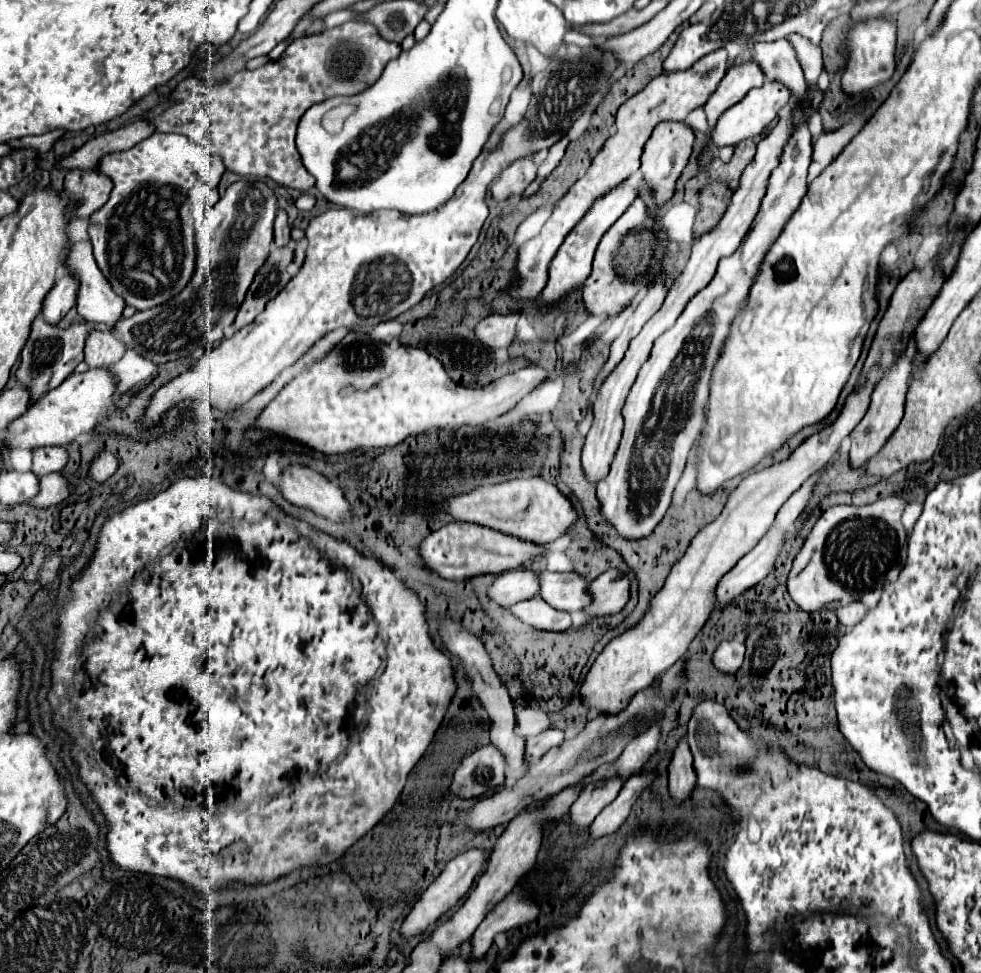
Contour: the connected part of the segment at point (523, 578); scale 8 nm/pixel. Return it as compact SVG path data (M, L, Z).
M508 570L498 574L488 586L488 598L506 608L508 604L536 596L536 588L538 584L534 570Z

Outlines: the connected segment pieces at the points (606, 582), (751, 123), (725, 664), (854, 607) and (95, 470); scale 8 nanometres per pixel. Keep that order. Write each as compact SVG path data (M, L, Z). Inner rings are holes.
M608 570L602 576L598 576L588 586L590 604L584 606L582 610L584 614L582 626L594 618L620 612L628 602L628 592L630 592L630 582L618 570Z
M764 82L764 86L760 88L752 88L738 104L734 104L732 108L728 108L720 118L718 122L714 124L714 128L710 130L710 142L712 146L716 148L722 148L722 146L736 146L740 144L742 140L748 140L748 138L754 138L758 134L762 134L768 124L778 116L778 112L788 104L790 96L788 96L788 90L782 86L782 84L772 84L772 82Z
M734 638L730 642L722 642L712 658L714 666L724 674L736 674L744 662L744 640Z
M850 602L838 610L838 620L846 628L852 628L854 624L858 624L866 616L866 612L868 612L868 608L862 602Z
M100 452L90 466L90 476L98 482L104 482L108 476L112 476L116 472L116 468L118 468L118 460L114 458L114 454Z

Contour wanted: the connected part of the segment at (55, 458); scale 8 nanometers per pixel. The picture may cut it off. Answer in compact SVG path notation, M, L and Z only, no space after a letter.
M48 446L34 450L34 464L32 472L42 478L52 472L62 472L68 464L68 450L64 446Z

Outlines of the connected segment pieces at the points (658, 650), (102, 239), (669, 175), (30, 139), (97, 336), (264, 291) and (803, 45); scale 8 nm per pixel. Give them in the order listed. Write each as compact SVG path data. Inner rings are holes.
M868 374L868 384L860 392L852 392L848 396L834 424L826 426L818 434L812 434L804 444L794 450L788 460L754 472L738 484L738 488L728 496L724 512L712 524L702 528L698 536L694 536L688 552L682 556L680 562L674 564L664 588L654 596L650 612L644 616L644 620L636 628L614 638L596 658L580 688L580 696L588 708L606 714L620 712L620 708L628 704L636 690L652 684L660 672L670 668L686 654L690 642L706 624L712 612L712 588L716 588L720 576L724 576L724 572L728 572L728 568L732 568L732 564L736 564L740 556L756 546L760 536L768 532L780 506L804 484L804 480L824 468L838 454L840 442L862 420L870 404L874 384L874 376Z
M154 132L130 150L102 156L98 172L108 176L114 188L110 192L108 202L96 214L90 216L88 234L98 268L112 284L112 290L126 302L126 306L132 306L138 312L160 306L178 292L182 292L182 288L190 282L196 270L196 234L190 218L190 200L198 196L198 192L218 190L218 182L225 171L226 167L220 157L210 154L208 150L202 153L202 146L197 146L182 134ZM154 240L164 240L168 252L166 248L156 250Z
M660 122L650 140L644 146L644 154L642 154L642 166L640 172L644 176L644 180L650 182L654 194L656 194L656 202L662 204L666 202L672 194L674 194L674 184L682 172L682 168L686 166L690 152L692 152L692 144L694 144L694 130L690 126L686 126L684 122Z
M58 128L58 130L52 130L52 132L46 132L46 134L40 134L40 136L26 136L26 138L20 138L20 140L12 140L8 144L12 144L14 148L32 148L36 150L40 156L46 154L48 150L52 150L54 142L58 138L62 138L66 134L66 130Z
M94 330L86 338L86 364L90 368L106 368L116 364L124 356L124 344L108 330Z
M292 246L272 248L268 264L264 264L264 268L260 268L260 272L256 274L256 280L248 288L246 298L238 310L238 316L234 320L236 330L248 326L266 308L266 304L288 284L288 280L292 278L290 266L292 266Z
M790 36L788 40L794 44L796 54L800 56L800 64L802 64L802 70L806 74L808 84L816 86L818 84L818 78L820 78L820 74L824 70L824 62L822 62L820 48L818 46L812 48L812 44L808 44L808 40L804 40L800 36Z

